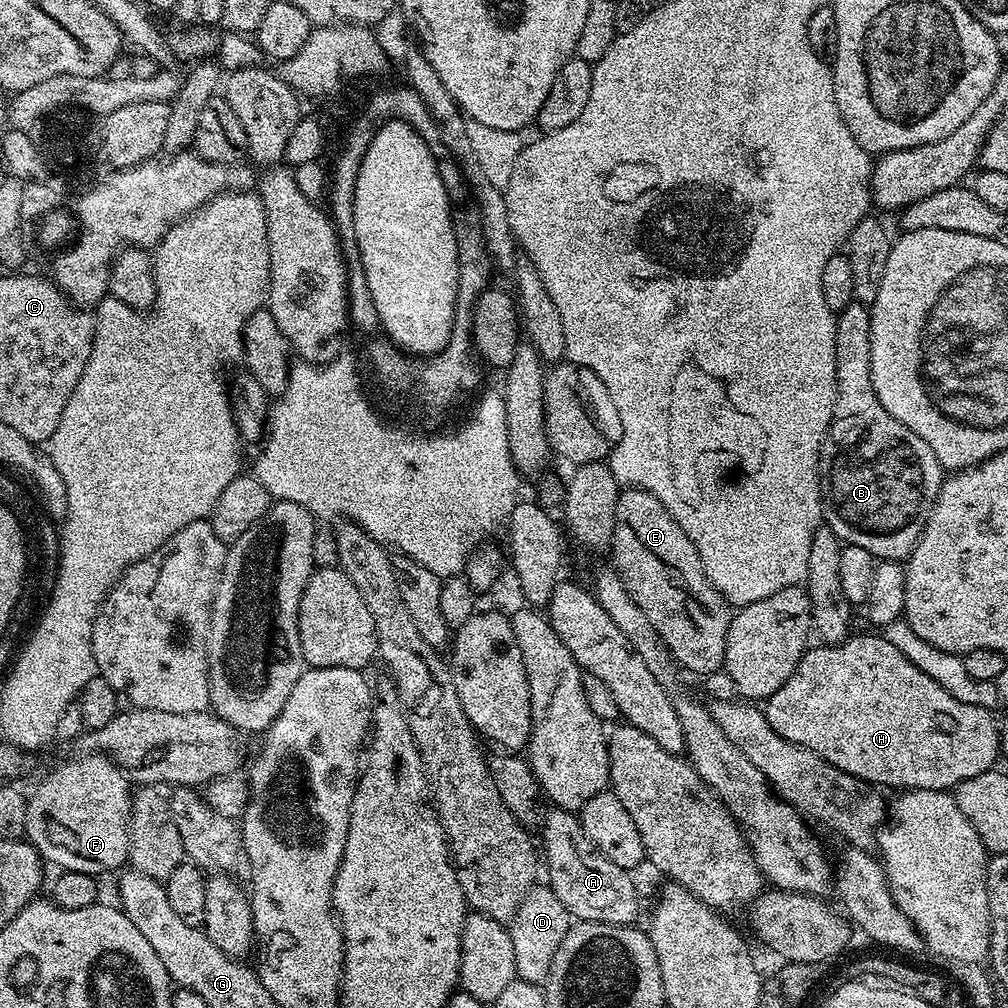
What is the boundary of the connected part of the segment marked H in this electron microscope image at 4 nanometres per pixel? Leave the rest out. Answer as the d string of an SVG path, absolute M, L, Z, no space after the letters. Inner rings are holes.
M852 634L840 644L819 647L805 651L794 674L763 705L764 716L782 738L814 750L814 754L838 766L838 770L884 790L952 790L966 778L964 760L992 760L998 756L1000 734L994 716L992 720L993 713L958 702L930 674L922 674L906 654L890 646L882 634Z

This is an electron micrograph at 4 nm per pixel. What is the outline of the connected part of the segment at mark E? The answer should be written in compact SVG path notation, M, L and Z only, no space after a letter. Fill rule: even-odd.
M625 487L621 491L618 498L618 510L614 514L614 534L612 535L610 545L611 552L613 560L611 563L614 565L615 572L622 578L630 598L634 598L634 602L638 602L638 610L642 610L642 614L646 614L646 619L650 621L650 626L654 626L654 630L660 636L660 641L668 647L668 655L676 661L677 665L683 671L685 668L686 671L693 672L697 678L703 678L721 671L724 667L724 659L726 658L726 636L734 615L733 609L728 601L725 600L724 595L710 582L710 578L706 578L704 567L702 566L702 558L698 558L698 550L694 546L694 542L690 542L690 538L686 538L686 530L682 530L682 526L678 526L678 522L674 522L670 510L666 510L666 506L662 506L662 502L658 502L658 498L654 498L654 494L650 494L641 488Z

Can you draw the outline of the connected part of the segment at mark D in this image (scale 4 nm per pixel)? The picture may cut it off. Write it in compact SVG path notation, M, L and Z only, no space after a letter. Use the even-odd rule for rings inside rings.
M537 883L535 888L522 898L522 906L518 906L518 914L514 914L512 923L507 925L510 942L514 942L514 966L516 978L522 982L530 982L543 986L548 982L550 962L554 962L554 954L558 954L558 946L562 938L566 938L566 930L570 926L570 917L566 906L547 883Z

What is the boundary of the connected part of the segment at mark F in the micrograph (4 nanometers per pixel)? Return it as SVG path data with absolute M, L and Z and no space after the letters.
M84 754L81 760L68 760L60 764L28 796L26 810L27 843L36 847L41 861L57 864L66 872L101 874L123 869L129 863L128 823L132 817L132 792L129 777L115 762L103 754Z

